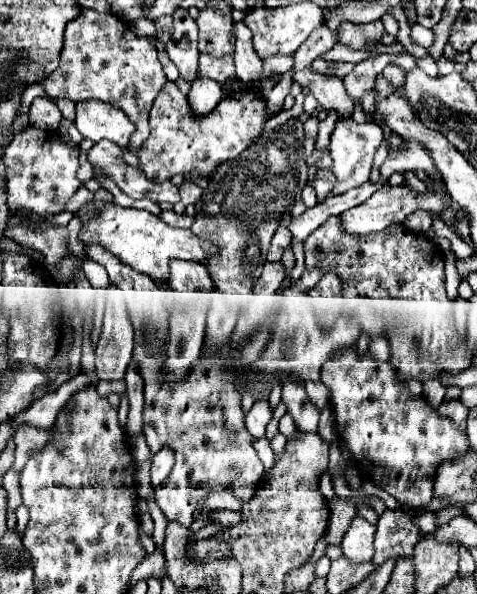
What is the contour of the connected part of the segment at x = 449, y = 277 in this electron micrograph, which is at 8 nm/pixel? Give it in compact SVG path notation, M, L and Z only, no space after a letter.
M447 253L447 255L445 255L445 276L447 297L449 297L449 299L455 299L460 284L460 277L457 271L455 271L455 255L453 255L453 253Z

